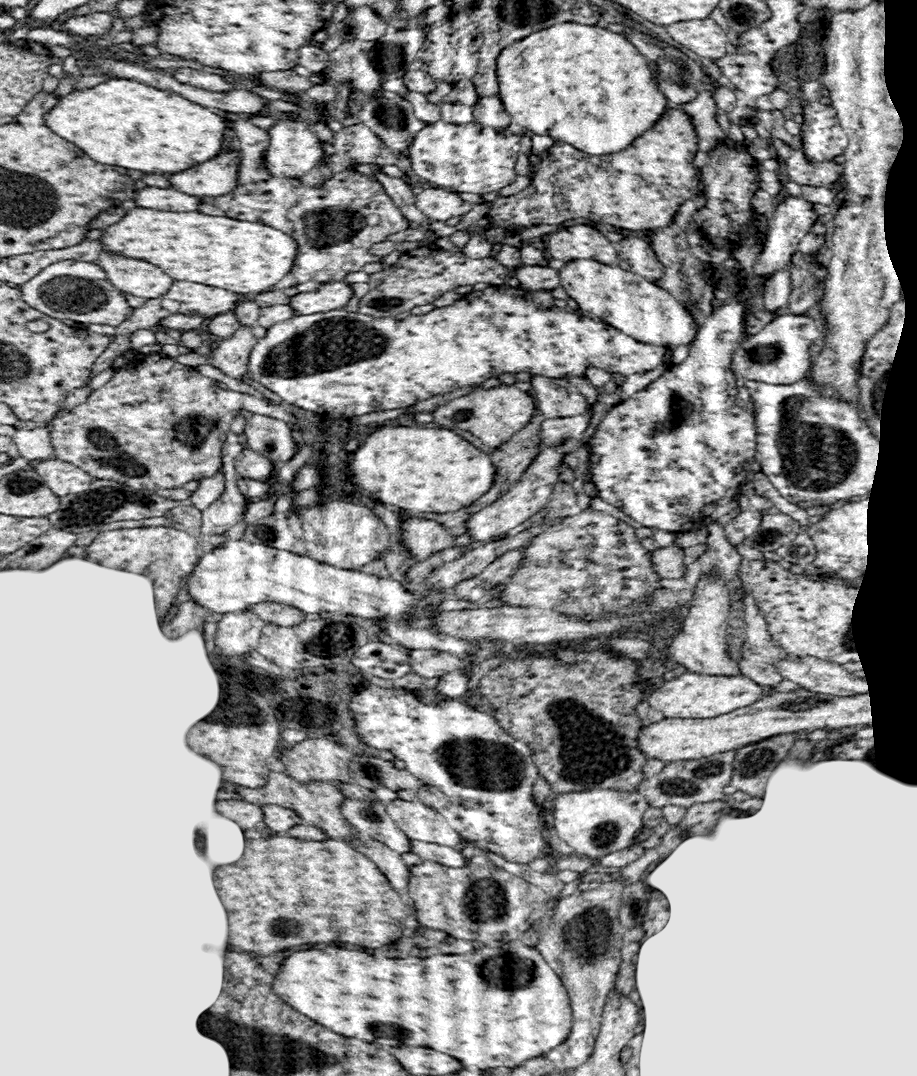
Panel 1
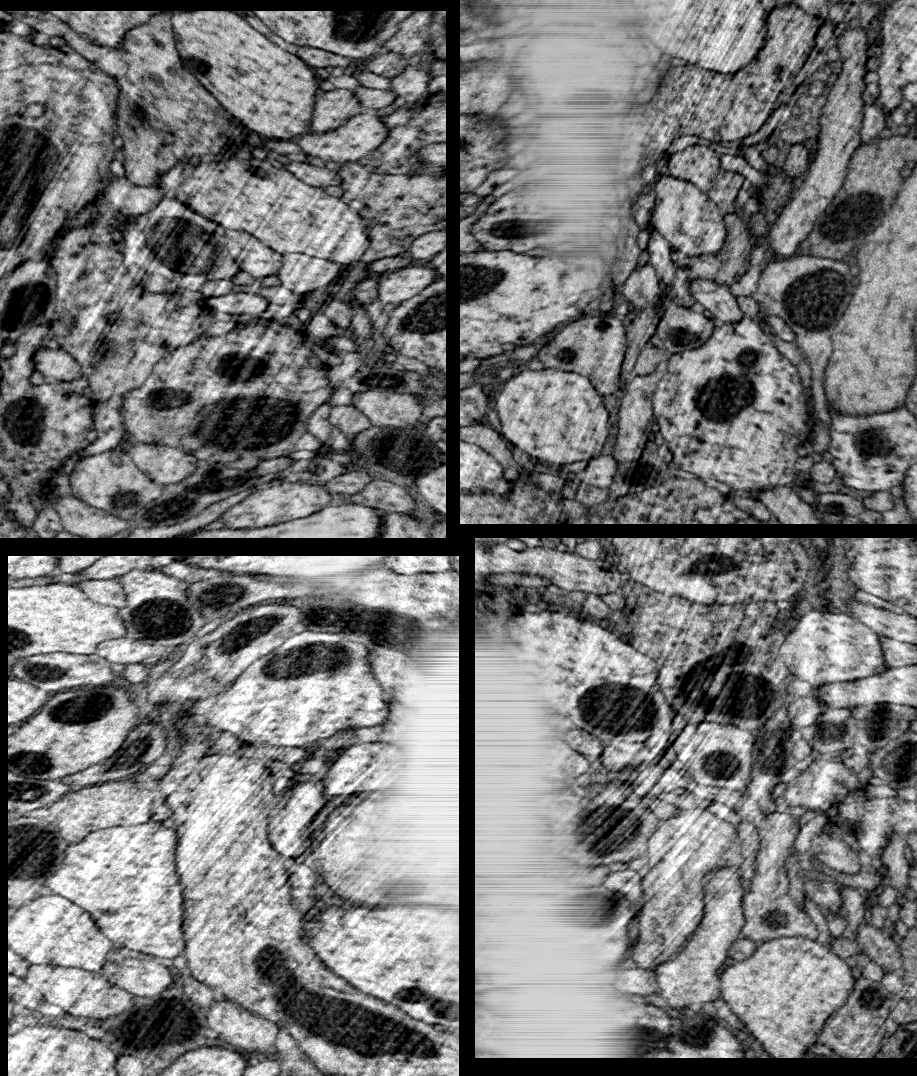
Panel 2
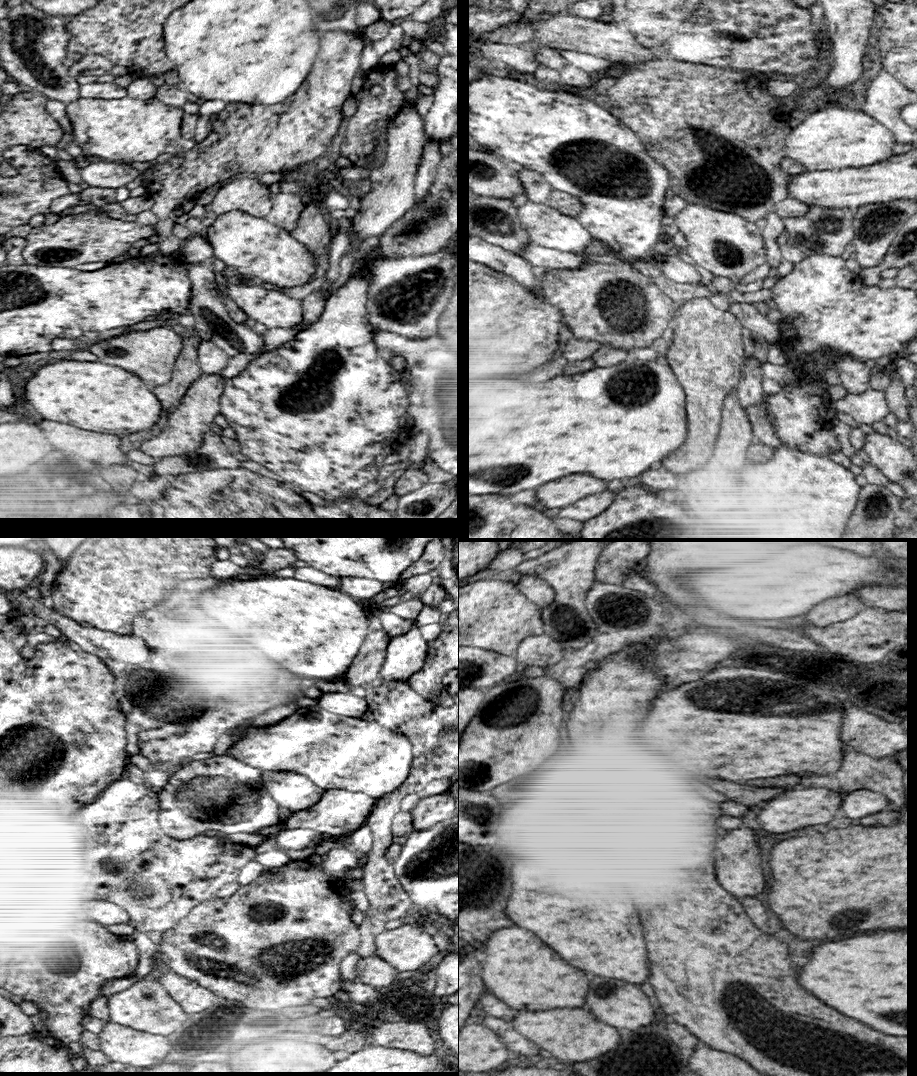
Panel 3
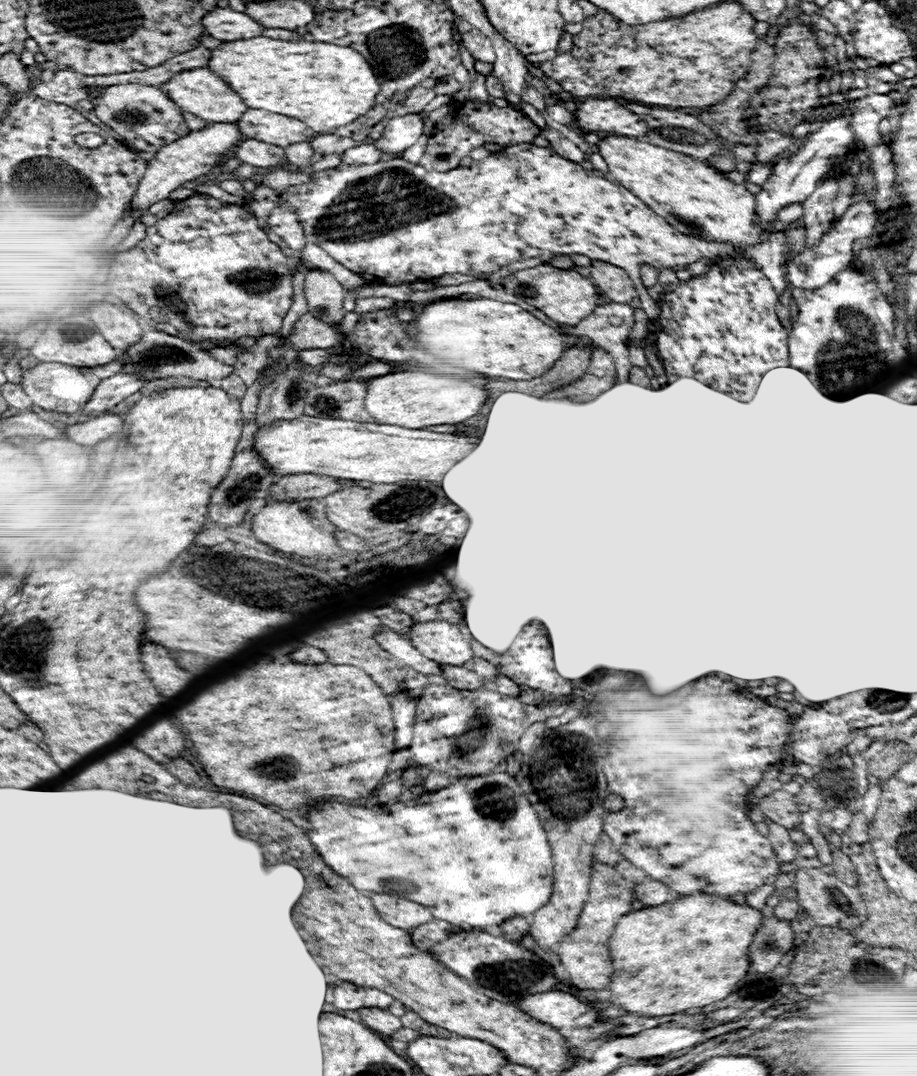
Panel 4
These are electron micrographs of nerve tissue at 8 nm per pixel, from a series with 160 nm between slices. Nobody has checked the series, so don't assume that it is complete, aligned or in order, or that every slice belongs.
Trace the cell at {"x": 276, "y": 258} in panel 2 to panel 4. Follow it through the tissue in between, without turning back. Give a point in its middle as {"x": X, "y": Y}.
{"x": 200, "y": 92}

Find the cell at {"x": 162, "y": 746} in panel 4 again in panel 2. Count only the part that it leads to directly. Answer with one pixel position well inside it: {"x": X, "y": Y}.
{"x": 292, "y": 816}

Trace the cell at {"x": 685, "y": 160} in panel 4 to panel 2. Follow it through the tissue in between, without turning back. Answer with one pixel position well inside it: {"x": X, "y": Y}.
{"x": 686, "y": 218}

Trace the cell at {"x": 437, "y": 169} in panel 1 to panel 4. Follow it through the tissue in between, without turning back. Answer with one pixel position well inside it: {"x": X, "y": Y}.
{"x": 522, "y": 8}

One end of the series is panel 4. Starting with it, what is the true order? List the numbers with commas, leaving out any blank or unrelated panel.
4, 1, 3, 2

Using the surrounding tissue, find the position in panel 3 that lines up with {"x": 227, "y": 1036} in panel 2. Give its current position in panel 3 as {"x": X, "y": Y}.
{"x": 707, "y": 1064}

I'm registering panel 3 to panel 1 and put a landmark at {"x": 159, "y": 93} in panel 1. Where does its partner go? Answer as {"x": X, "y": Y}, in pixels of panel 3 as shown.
{"x": 321, "y": 599}

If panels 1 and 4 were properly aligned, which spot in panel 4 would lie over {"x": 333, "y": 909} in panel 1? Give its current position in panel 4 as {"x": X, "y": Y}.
{"x": 341, "y": 738}

